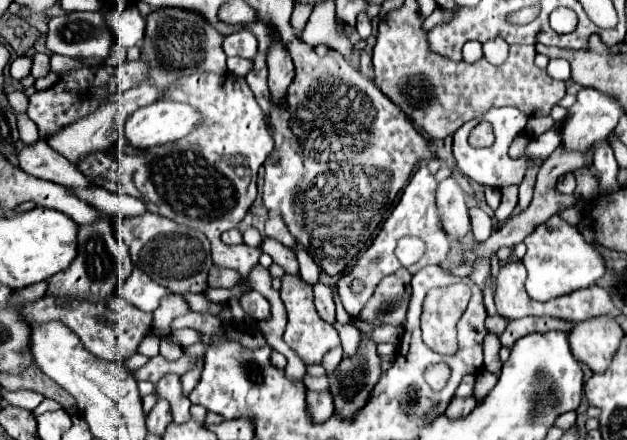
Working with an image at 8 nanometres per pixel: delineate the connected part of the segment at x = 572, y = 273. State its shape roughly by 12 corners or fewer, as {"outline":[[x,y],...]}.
{"outline":[[552,215],[524,239],[526,291],[550,301],[594,285],[602,253]]}

